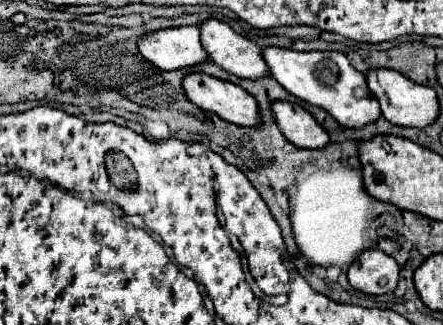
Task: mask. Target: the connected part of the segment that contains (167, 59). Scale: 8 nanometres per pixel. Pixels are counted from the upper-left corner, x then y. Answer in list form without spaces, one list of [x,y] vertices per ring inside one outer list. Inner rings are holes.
[[[171,27],[145,33],[137,41],[137,49],[149,63],[165,71],[191,67],[209,59],[203,53],[197,27]]]

